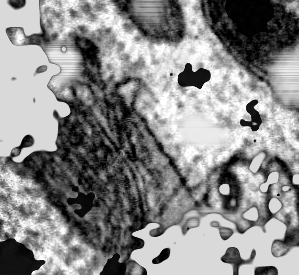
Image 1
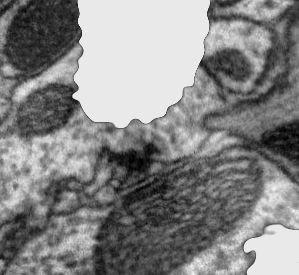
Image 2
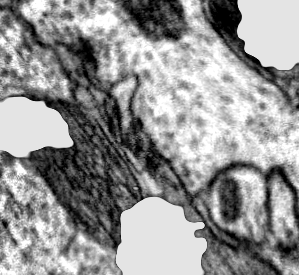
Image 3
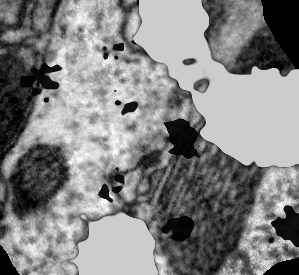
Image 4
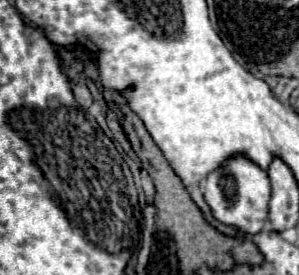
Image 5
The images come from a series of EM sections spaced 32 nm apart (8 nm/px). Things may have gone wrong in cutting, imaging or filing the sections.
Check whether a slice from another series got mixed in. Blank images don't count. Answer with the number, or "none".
none

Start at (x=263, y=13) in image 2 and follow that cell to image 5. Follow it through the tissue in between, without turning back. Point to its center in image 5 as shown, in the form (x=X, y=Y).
(x=284, y=212)

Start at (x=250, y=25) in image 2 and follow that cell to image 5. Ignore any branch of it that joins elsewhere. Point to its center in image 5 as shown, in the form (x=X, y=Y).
(x=239, y=192)

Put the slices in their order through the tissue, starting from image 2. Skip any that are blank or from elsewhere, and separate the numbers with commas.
2, 4, 3, 1, 5

